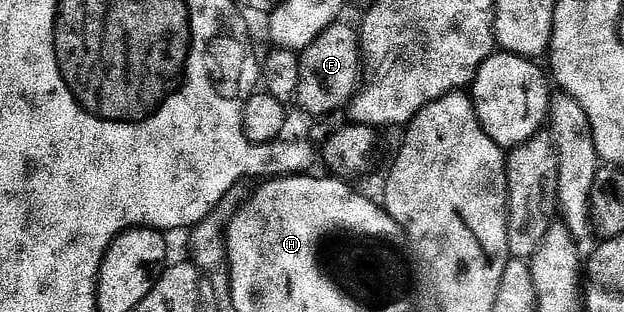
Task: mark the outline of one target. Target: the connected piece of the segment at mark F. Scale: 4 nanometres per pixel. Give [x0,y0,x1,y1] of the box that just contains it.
[294,23,362,116]

